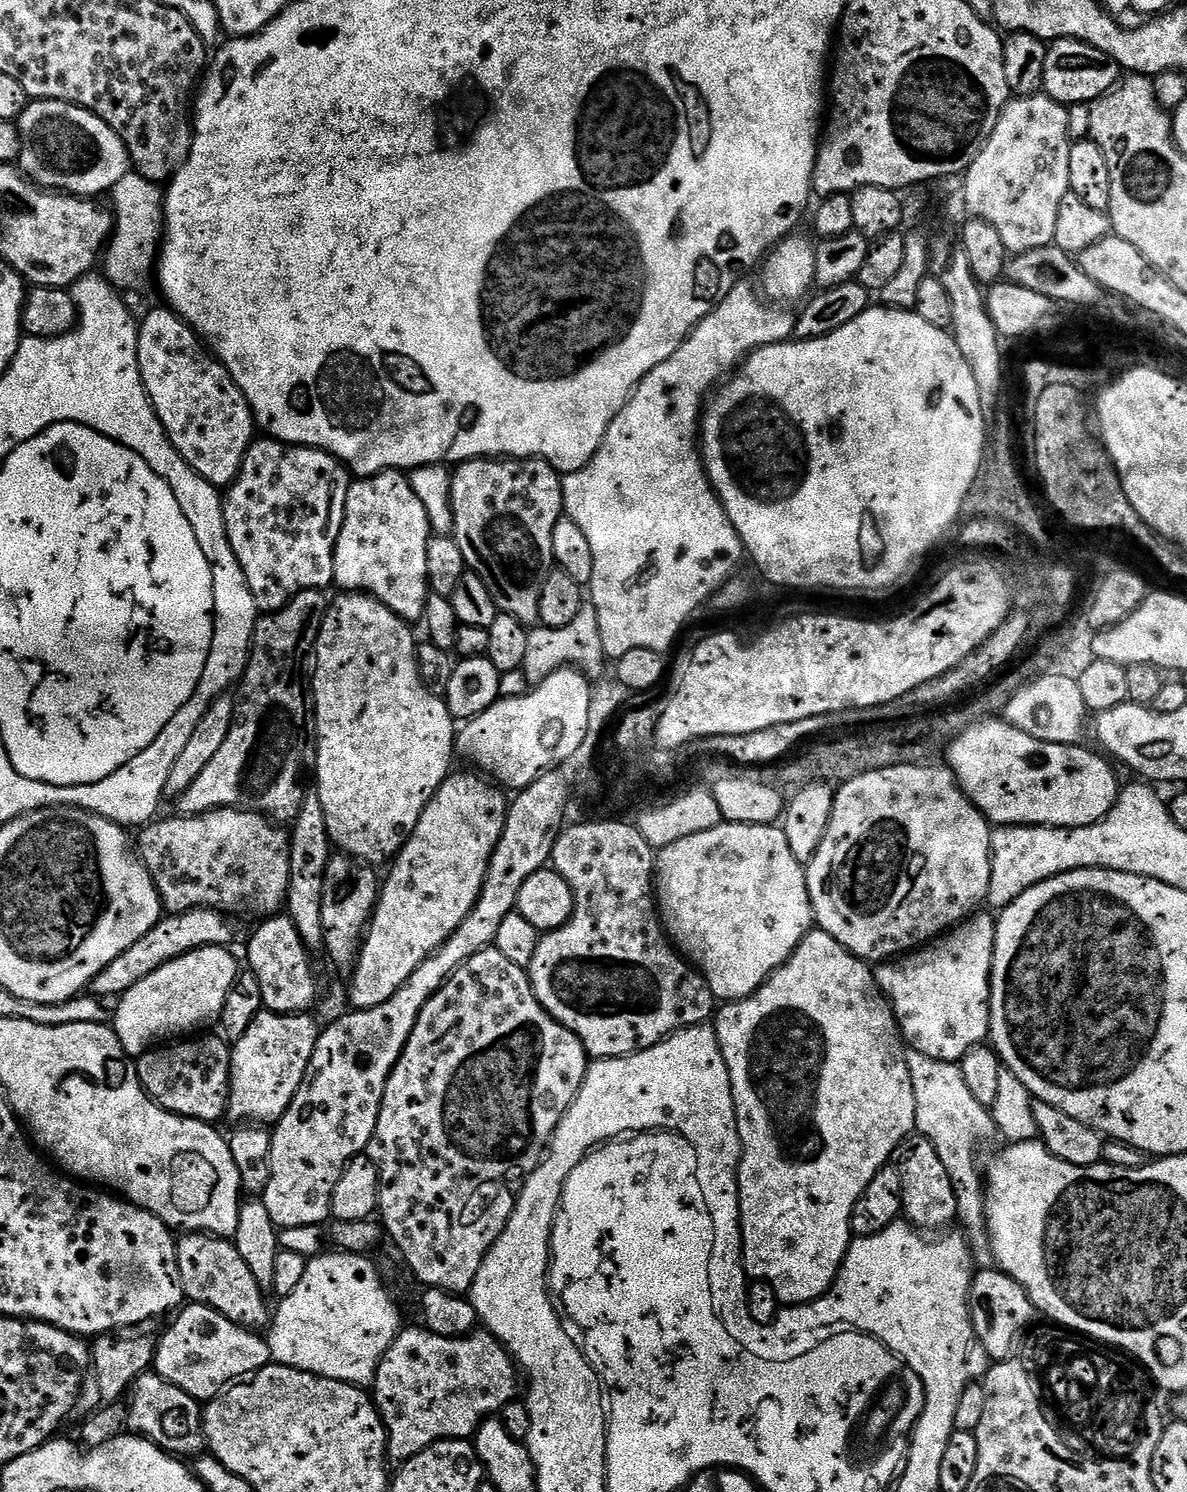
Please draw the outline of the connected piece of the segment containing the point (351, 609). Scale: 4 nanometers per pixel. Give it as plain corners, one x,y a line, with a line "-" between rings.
340,594
331,601
326,618
322,622
320,637
316,643
316,658
314,671
310,677
312,685
312,699
316,701
316,738
318,747
316,750
316,762
314,765
314,780
316,776
316,788
314,795
322,802
322,810
326,814
326,830
328,839
343,855
354,856
361,862
367,862
373,866
391,861
396,853
404,846
406,837
418,826
418,818
426,810
430,798
444,785
453,771
454,745
456,742
457,725
452,715
448,713
447,703
436,697
437,693
429,688
420,677
420,667
416,661
418,640
412,637
412,632
407,623
392,613
382,602
378,602
372,596
363,594

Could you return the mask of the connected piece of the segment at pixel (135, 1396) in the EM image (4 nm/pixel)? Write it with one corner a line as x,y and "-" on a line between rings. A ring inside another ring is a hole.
155,1370
145,1372
132,1385
126,1400
126,1428
129,1433
145,1436
177,1458
195,1457
206,1448
201,1401
163,1380

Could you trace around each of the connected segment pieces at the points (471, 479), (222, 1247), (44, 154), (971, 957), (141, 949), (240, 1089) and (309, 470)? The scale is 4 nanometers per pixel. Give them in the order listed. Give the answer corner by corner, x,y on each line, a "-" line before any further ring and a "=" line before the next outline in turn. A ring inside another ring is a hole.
485,458
466,460
455,465
452,472
452,536
462,550
465,565
486,582
490,598
494,598
497,613
505,612
518,622
532,626
540,619
539,603
542,586
554,570
554,526
565,515
564,481
561,473
544,460
513,460
511,458
=
186,1232
177,1239
178,1274
182,1278
185,1297
191,1303
205,1304
221,1312
230,1322
249,1330
264,1330
270,1324
270,1304
265,1289
250,1274
250,1266
238,1254
235,1243
211,1232
=
32,100
22,110
15,126
20,132
19,171
31,183
45,190
81,198
100,198
103,192
104,195
111,193
113,186
122,182
130,170
128,151
122,138
118,138
118,134
114,134
114,130
110,130
102,118
77,104
67,104
61,100
=
973,914
968,919
961,920
955,928
931,941
927,947
921,946
901,955
895,963
884,962
875,969
878,986
892,1002
892,1009
896,1011
896,1020
900,1023
900,1031
905,1041
912,1043
913,1040
916,1043
913,1044
915,1051
930,1058
959,1062
971,1048
989,1039
988,999
992,989
996,920
993,917
980,915
=
195,908
189,912
165,915
149,932
142,934
142,938
138,938
138,942
134,942
134,946
130,946
130,950
118,954
118,958
114,958
114,962
110,962
110,966
106,966
96,975
90,985
91,995
97,998
105,998
104,996
119,998
126,990
130,990
130,986
142,982
142,978
146,978
146,974
154,974
154,970
158,970
158,966
162,966
182,954
193,952
199,948
231,945
232,928
230,925
224,924
224,920
226,920
225,913
217,912
214,908
=
262,1011
250,1030
231,1045
230,1090
227,1119
232,1122
275,1122
290,1106
310,1066
314,1046
322,1031
308,1014
=
260,439
246,450
236,480
228,485
222,503
224,525
234,558
238,558
238,566
242,566
246,574
257,609
267,614
286,606
300,592
327,589
333,583
334,550
344,521
350,472
335,456
321,448

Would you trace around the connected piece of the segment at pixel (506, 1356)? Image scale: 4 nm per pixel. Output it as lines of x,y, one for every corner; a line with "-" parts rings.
423,1326
417,1328
401,1327
400,1333
394,1338
394,1342
386,1350
386,1354
380,1360
380,1365
376,1371
376,1378
370,1385
371,1395
376,1401
376,1408
380,1411
380,1416
384,1420
384,1427
388,1429
388,1460
403,1462
414,1458
423,1448
429,1448
437,1440
466,1440
475,1437
477,1428
485,1420
495,1417
501,1410
517,1399
516,1396
516,1376
518,1377
518,1365
513,1360
512,1355
504,1349
503,1344
487,1330
473,1330
467,1336
458,1338
446,1338
428,1331

